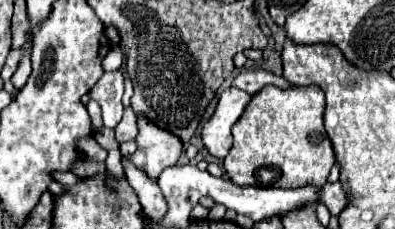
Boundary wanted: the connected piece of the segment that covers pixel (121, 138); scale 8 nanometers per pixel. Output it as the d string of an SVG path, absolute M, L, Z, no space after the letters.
M132 106L124 108L124 118L120 120L120 124L116 126L116 140L122 144L126 140L134 140L138 134L138 126L136 126L136 114L132 110Z

